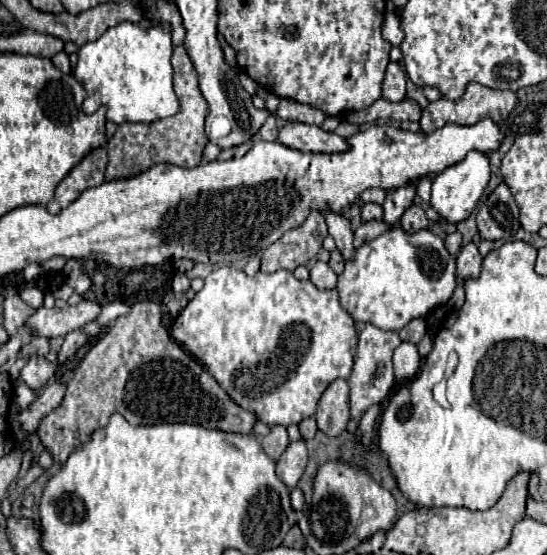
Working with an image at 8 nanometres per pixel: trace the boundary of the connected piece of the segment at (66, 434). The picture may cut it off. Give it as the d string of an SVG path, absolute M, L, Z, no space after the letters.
M139 302L133 306L131 314L117 318L107 334L85 354L83 362L75 370L75 376L67 384L67 394L63 404L39 422L37 436L41 444L51 452L53 460L65 462L75 450L87 442L91 430L99 430L109 422L109 416L119 412L129 424L161 424L161 422L185 422L199 424L203 428L217 428L225 432L249 434L255 416L241 406L237 406L229 394L215 382L215 378L199 364L181 344L177 344L171 334L161 324L161 306L155 302Z

